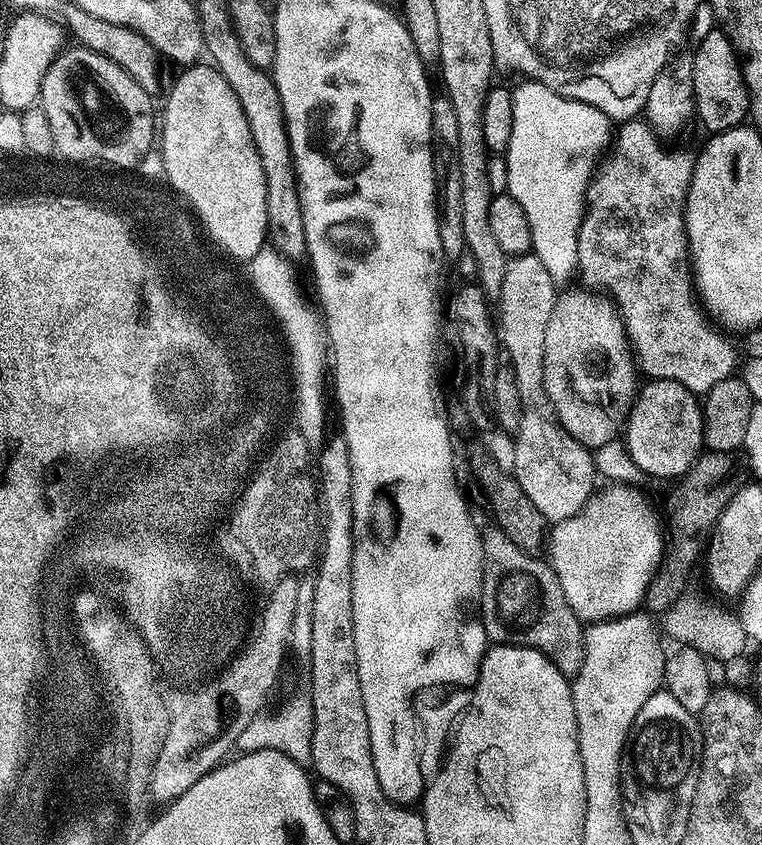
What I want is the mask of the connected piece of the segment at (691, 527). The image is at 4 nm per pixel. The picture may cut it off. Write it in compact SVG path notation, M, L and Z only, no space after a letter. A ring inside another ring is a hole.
M708 450L693 464L686 475L679 477L677 484L680 485L672 492L672 517L669 520L667 517L666 520L666 528L670 533L670 547L667 549L666 559L660 571L648 588L646 597L646 608L649 613L663 614L675 600L681 597L684 584L680 579L699 552L700 543L703 540L705 543L709 534L715 529L716 519L731 502L734 493L742 486L740 468L736 465L736 459L737 457L730 452Z

